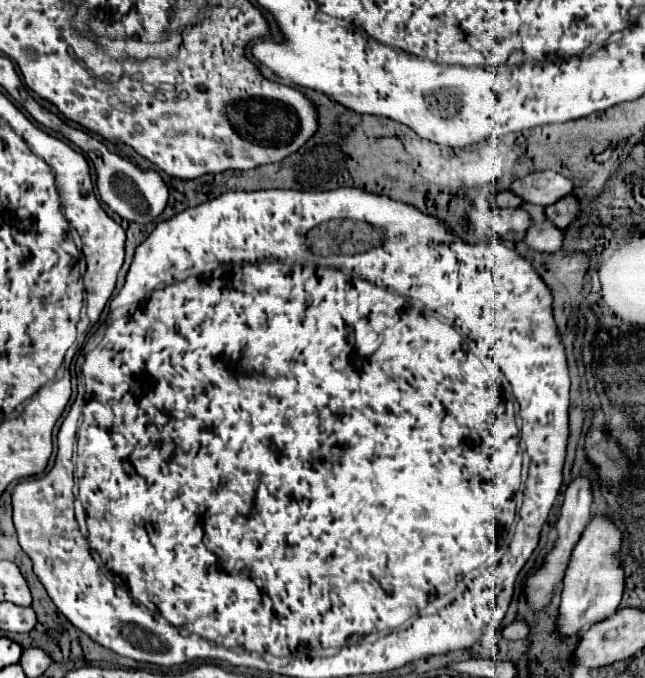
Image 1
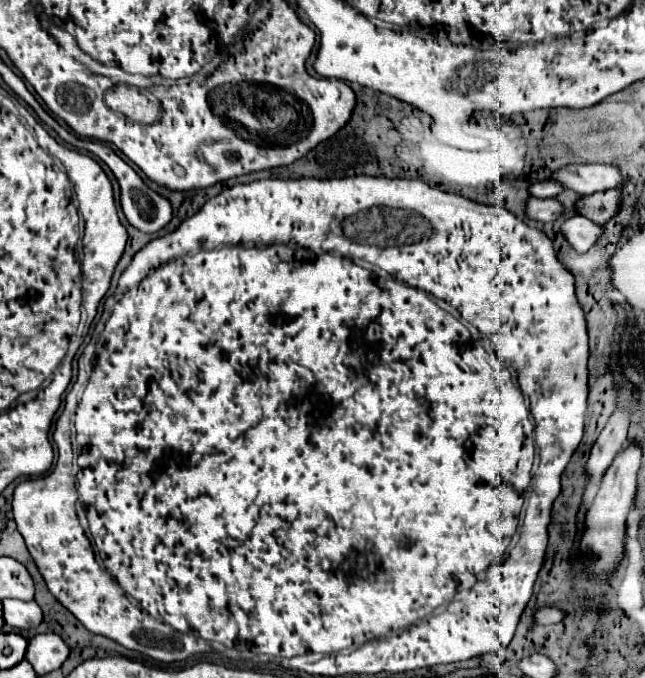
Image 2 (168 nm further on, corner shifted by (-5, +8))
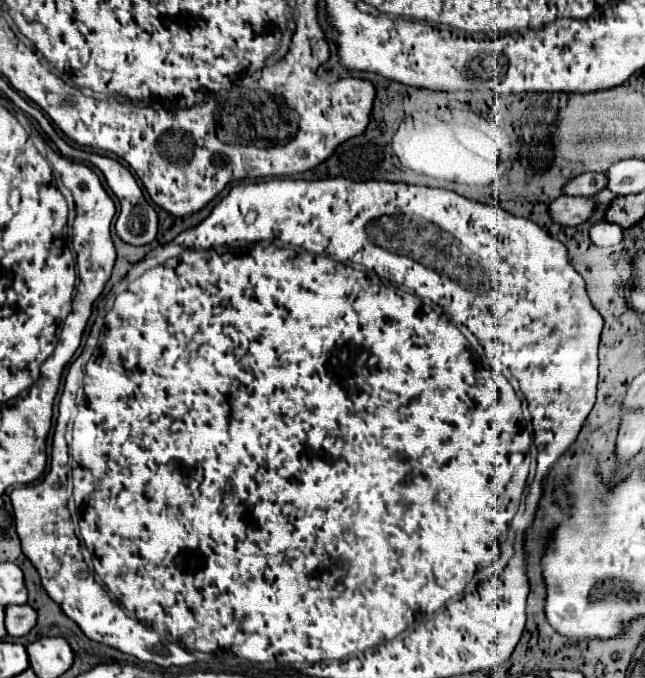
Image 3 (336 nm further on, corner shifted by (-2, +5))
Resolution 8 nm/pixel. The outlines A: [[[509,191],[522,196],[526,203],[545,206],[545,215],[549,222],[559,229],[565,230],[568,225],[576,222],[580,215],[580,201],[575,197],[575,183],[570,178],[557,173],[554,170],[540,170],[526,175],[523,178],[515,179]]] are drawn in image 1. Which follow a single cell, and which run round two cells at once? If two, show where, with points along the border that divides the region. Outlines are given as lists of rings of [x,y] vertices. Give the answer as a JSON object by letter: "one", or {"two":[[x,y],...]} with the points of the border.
{"A":{"two":[[573,193],[559,199],[545,206]]}}

